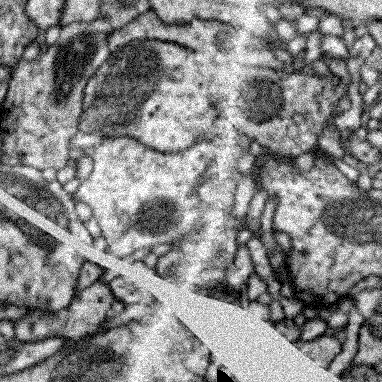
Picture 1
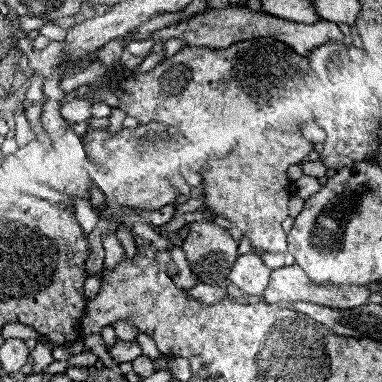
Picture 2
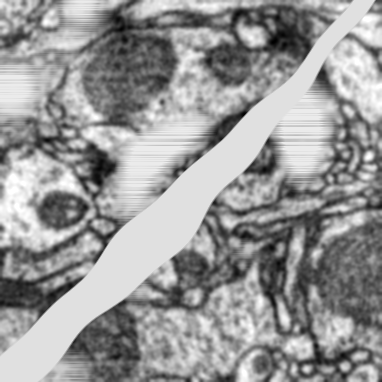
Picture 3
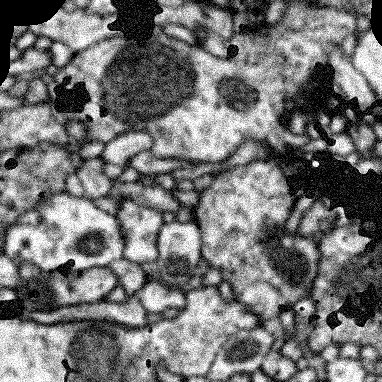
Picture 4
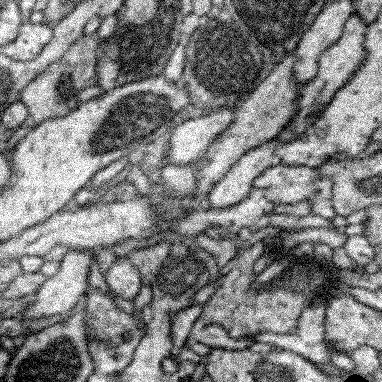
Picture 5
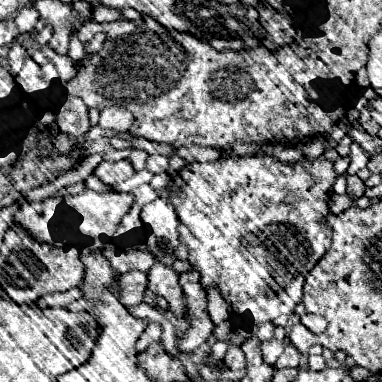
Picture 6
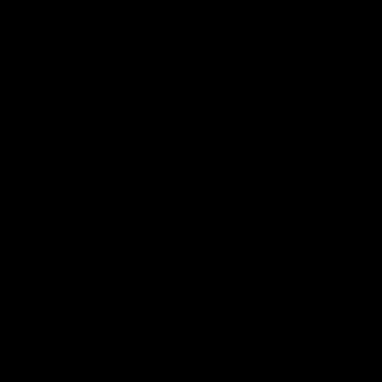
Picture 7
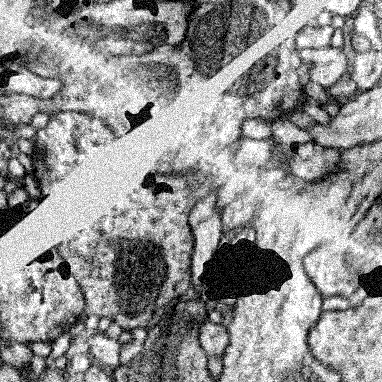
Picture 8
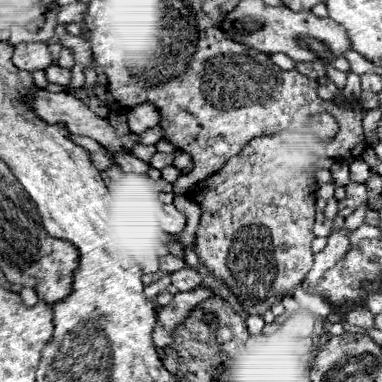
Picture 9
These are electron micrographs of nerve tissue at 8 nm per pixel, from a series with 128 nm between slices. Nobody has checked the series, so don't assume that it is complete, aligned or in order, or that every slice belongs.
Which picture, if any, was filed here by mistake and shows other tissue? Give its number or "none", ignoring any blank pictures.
5

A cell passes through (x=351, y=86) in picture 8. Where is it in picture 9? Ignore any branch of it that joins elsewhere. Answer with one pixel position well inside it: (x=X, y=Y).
(x=56, y=76)

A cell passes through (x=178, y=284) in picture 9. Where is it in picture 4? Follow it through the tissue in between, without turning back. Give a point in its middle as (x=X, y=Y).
(x=131, y=314)

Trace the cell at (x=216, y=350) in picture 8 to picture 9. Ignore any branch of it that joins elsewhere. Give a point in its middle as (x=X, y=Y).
(x=170, y=316)

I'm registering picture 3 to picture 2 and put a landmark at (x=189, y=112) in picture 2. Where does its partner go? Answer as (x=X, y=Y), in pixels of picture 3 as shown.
(x=210, y=94)

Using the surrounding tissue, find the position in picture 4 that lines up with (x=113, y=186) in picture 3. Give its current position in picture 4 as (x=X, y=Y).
(x=130, y=216)

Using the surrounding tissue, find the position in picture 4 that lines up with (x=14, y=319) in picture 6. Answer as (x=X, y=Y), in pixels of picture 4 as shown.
(x=28, y=331)

